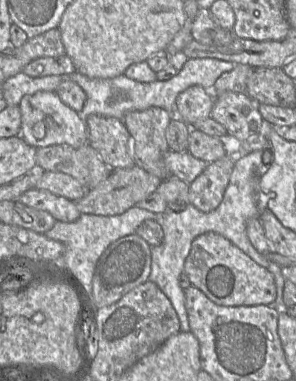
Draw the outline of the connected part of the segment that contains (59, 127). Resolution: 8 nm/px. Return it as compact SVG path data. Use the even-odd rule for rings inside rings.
M39 91L22 97L19 103L21 111L20 137L35 148L52 145L67 144L78 148L88 143L88 130L86 123L82 121L76 111L64 104L55 91ZM42 122L46 129L43 139L34 136L34 126Z

